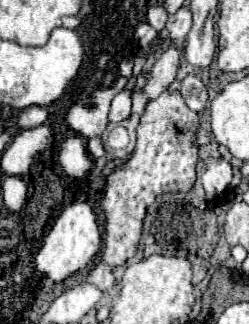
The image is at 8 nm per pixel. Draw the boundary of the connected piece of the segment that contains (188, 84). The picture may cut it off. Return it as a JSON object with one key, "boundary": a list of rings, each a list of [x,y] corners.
{"boundary":[[[186,75],[182,79],[180,93],[182,93],[186,105],[192,111],[196,111],[196,113],[202,113],[204,111],[204,107],[208,103],[208,91],[206,91],[206,85],[196,75]]]}

